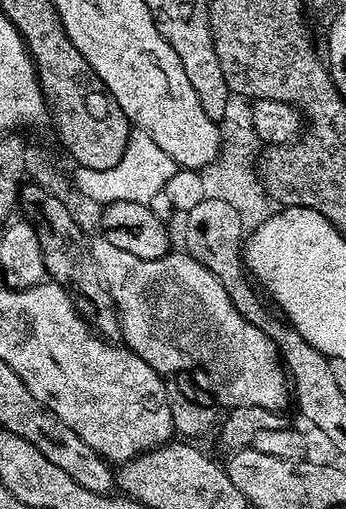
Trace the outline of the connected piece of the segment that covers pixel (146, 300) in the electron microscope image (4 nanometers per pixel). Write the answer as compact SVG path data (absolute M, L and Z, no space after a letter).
M98 235L90 241L90 254L96 263L96 267L102 276L102 283L110 293L111 299L118 307L118 319L120 322L120 337L125 348L132 350L136 355L140 355L140 359L144 359L144 363L148 363L156 372L169 375L169 373L198 373L198 381L202 385L206 385L206 389L210 393L214 393L214 397L220 404L226 405L227 410L236 407L268 407L269 409L285 410L286 404L292 401L292 385L288 380L288 370L278 352L278 347L273 339L264 331L260 331L260 327L256 327L252 323L248 323L248 319L244 319L240 315L240 311L236 311L236 307L232 303L232 299L228 295L228 291L220 279L216 275L212 275L212 271L208 271L208 267L204 267L196 259L192 259L190 254L185 251L171 251L160 259L140 259L140 255L131 255L128 251L120 251L120 247L116 247L113 243L108 243L105 235Z

